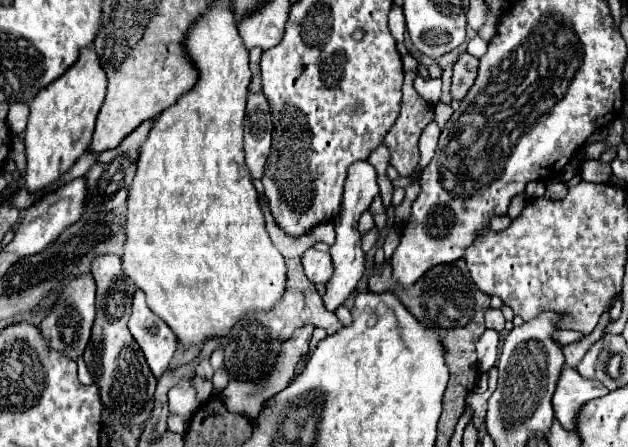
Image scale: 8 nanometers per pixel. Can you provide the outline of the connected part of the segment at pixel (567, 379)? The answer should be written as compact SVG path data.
M563 368L561 378L557 382L557 390L553 396L553 408L555 408L555 418L567 428L575 430L577 428L577 416L581 408L595 400L609 394L609 390L597 382L583 378L577 370L573 368Z

